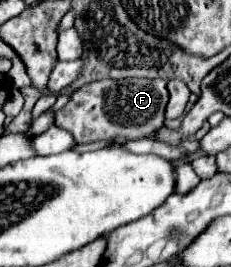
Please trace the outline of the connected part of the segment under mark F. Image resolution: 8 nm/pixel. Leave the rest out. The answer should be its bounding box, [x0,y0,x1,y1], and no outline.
[54,79,168,143]

